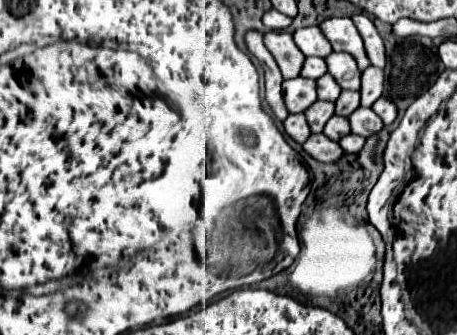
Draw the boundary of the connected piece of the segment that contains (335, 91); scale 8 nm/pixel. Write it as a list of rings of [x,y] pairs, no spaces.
[[[325,73],[323,77],[317,79],[317,97],[319,99],[323,99],[323,101],[337,101],[339,93],[341,93],[341,87],[335,83],[335,79],[329,73]]]

